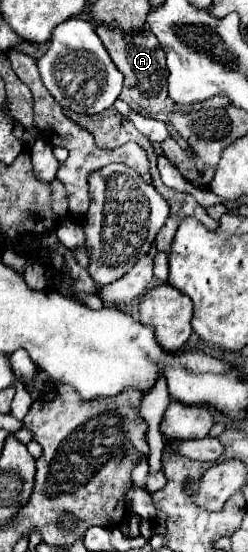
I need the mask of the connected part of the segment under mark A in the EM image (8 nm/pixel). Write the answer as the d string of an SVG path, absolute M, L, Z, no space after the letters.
M97 29L99 39L103 41L105 49L109 51L109 57L113 59L115 67L125 75L123 91L119 99L123 99L133 111L157 119L167 121L167 115L173 111L185 111L185 107L175 105L167 95L167 65L165 65L165 53L157 41L157 37L151 31L143 33L123 33L119 29Z

